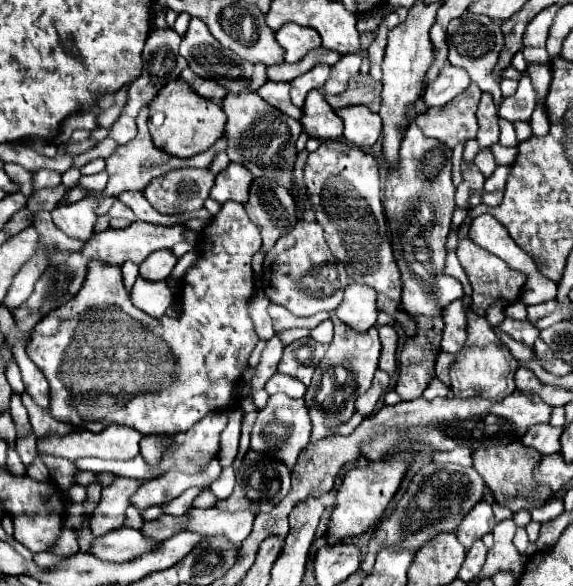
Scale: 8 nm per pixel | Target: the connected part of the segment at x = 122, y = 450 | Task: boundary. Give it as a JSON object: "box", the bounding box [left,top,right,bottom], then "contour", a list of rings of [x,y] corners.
{"box":[38,425,144,459],"contour":[[[108,425],[102,433],[90,433],[90,431],[78,431],[78,433],[70,433],[66,437],[46,437],[46,439],[38,439],[38,451],[40,453],[48,453],[54,457],[64,457],[64,459],[80,459],[80,457],[100,457],[100,459],[134,459],[140,453],[140,439],[144,435],[140,431],[136,431],[134,427],[124,427],[124,425]]]}

